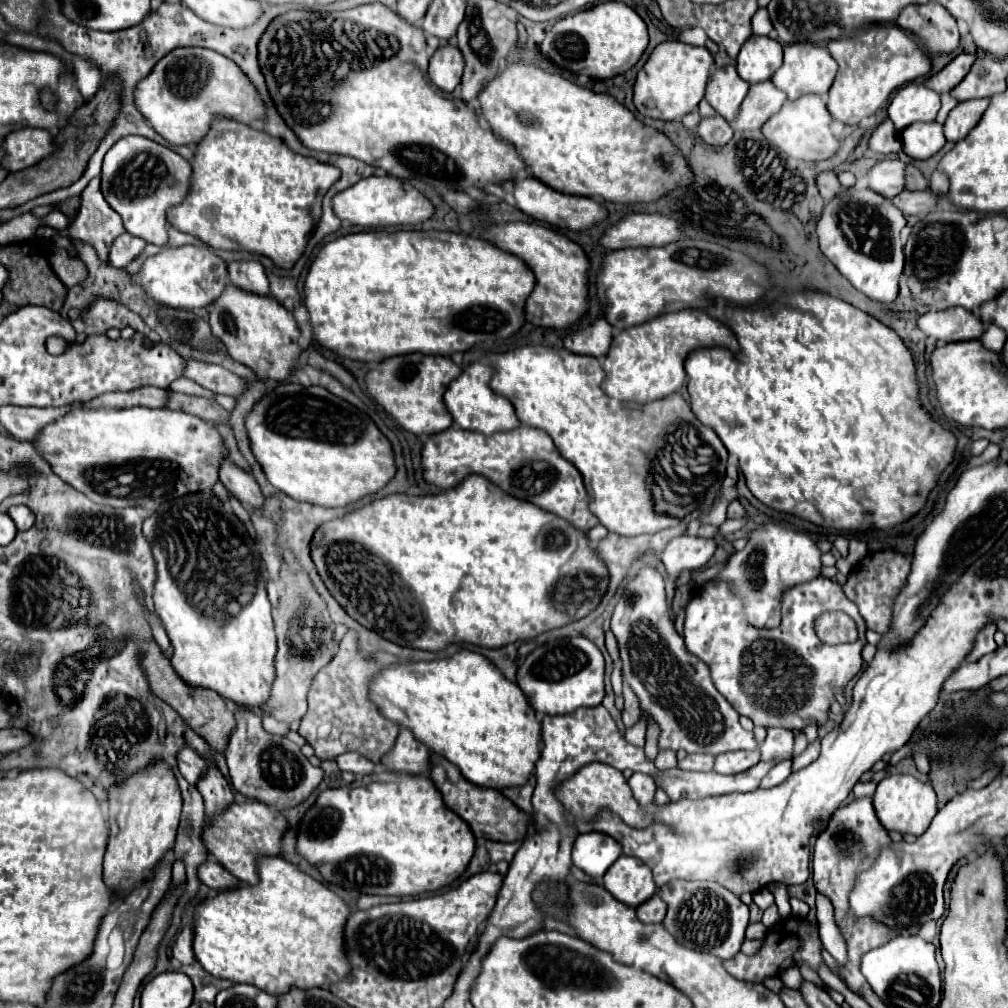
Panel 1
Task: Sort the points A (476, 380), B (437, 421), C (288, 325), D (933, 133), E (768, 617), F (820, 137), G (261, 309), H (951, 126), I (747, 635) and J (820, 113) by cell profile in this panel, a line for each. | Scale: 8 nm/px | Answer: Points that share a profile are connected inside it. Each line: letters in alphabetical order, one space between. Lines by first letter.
A
B
C G
D
E
F J
H
I

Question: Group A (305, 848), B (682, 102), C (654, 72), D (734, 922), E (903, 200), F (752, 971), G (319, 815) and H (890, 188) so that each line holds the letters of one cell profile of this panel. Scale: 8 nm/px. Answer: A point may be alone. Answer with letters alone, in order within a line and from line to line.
A G
B C
D
E
F
H

